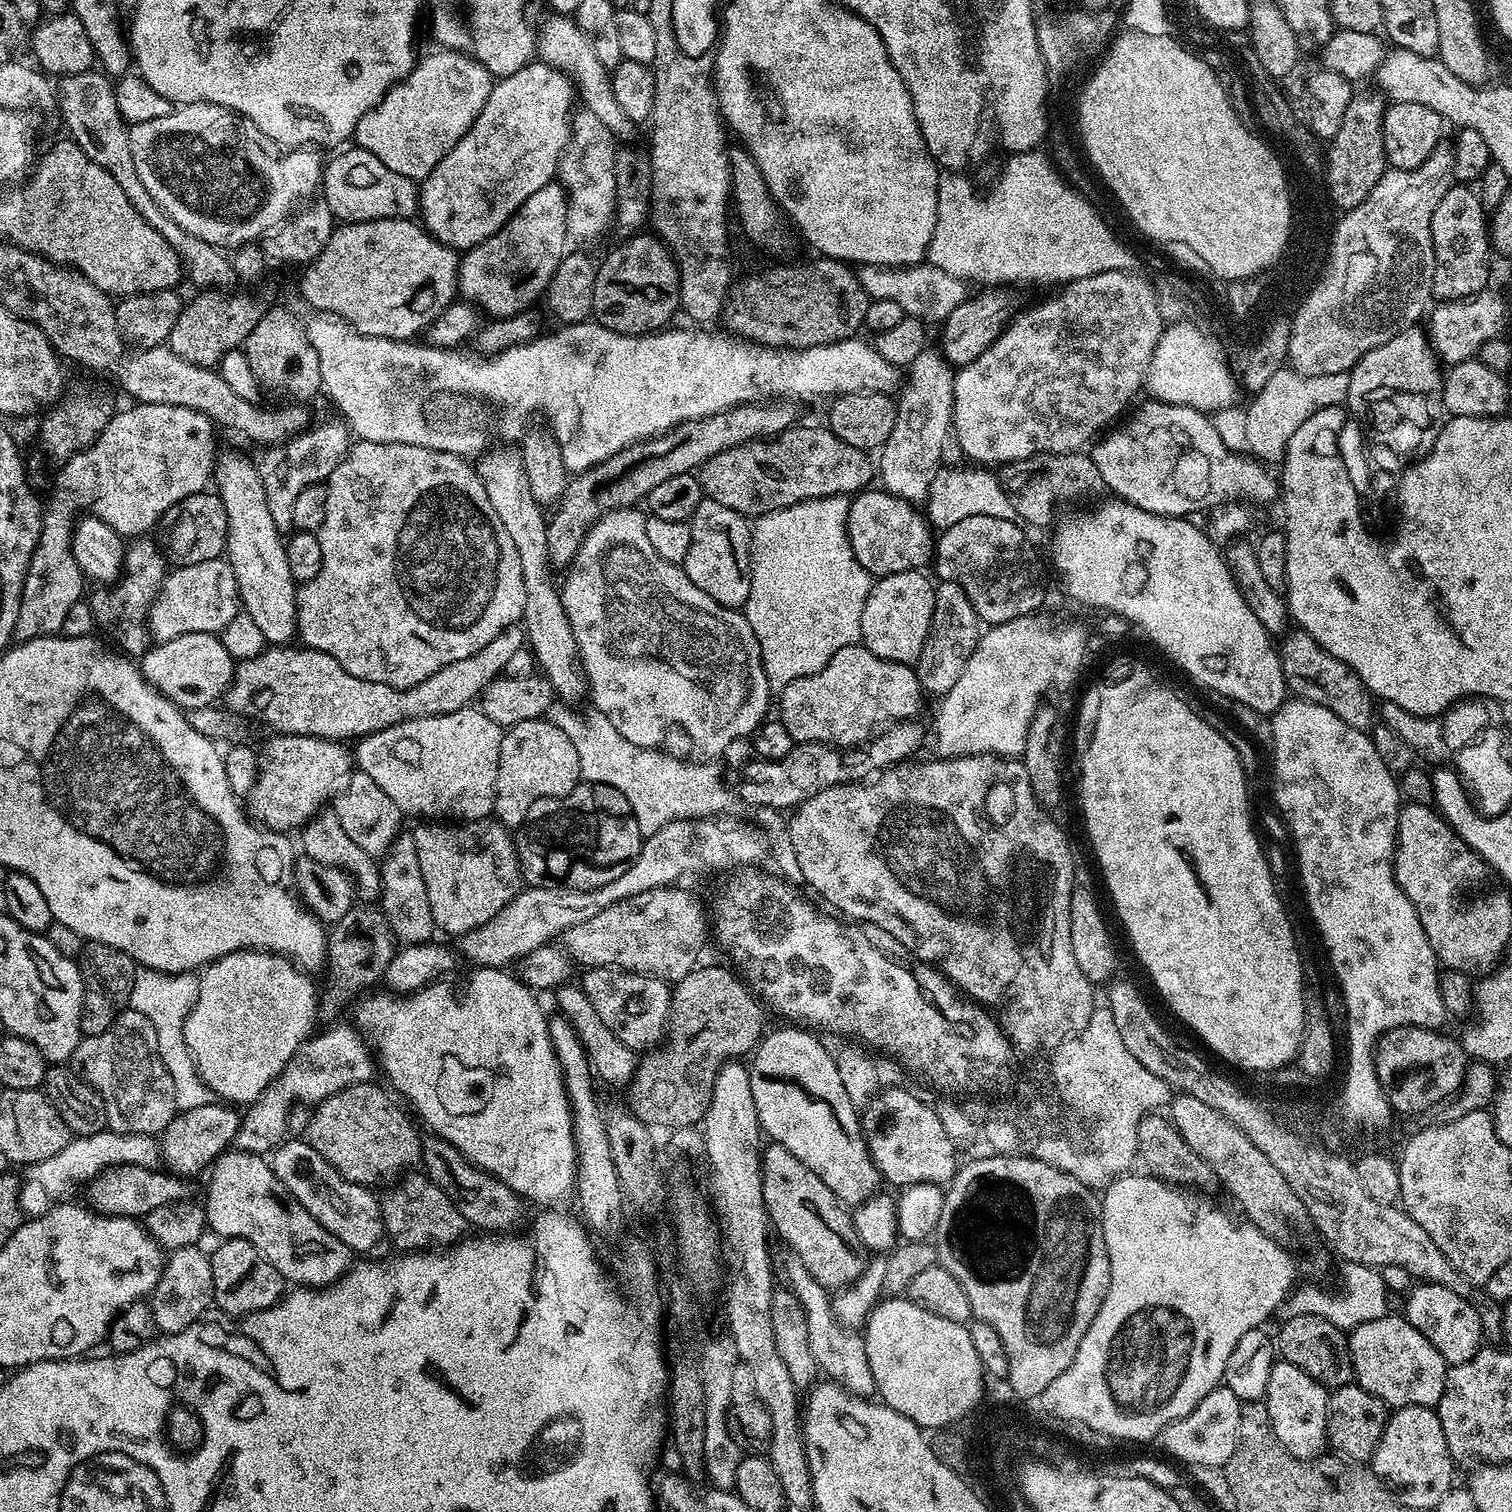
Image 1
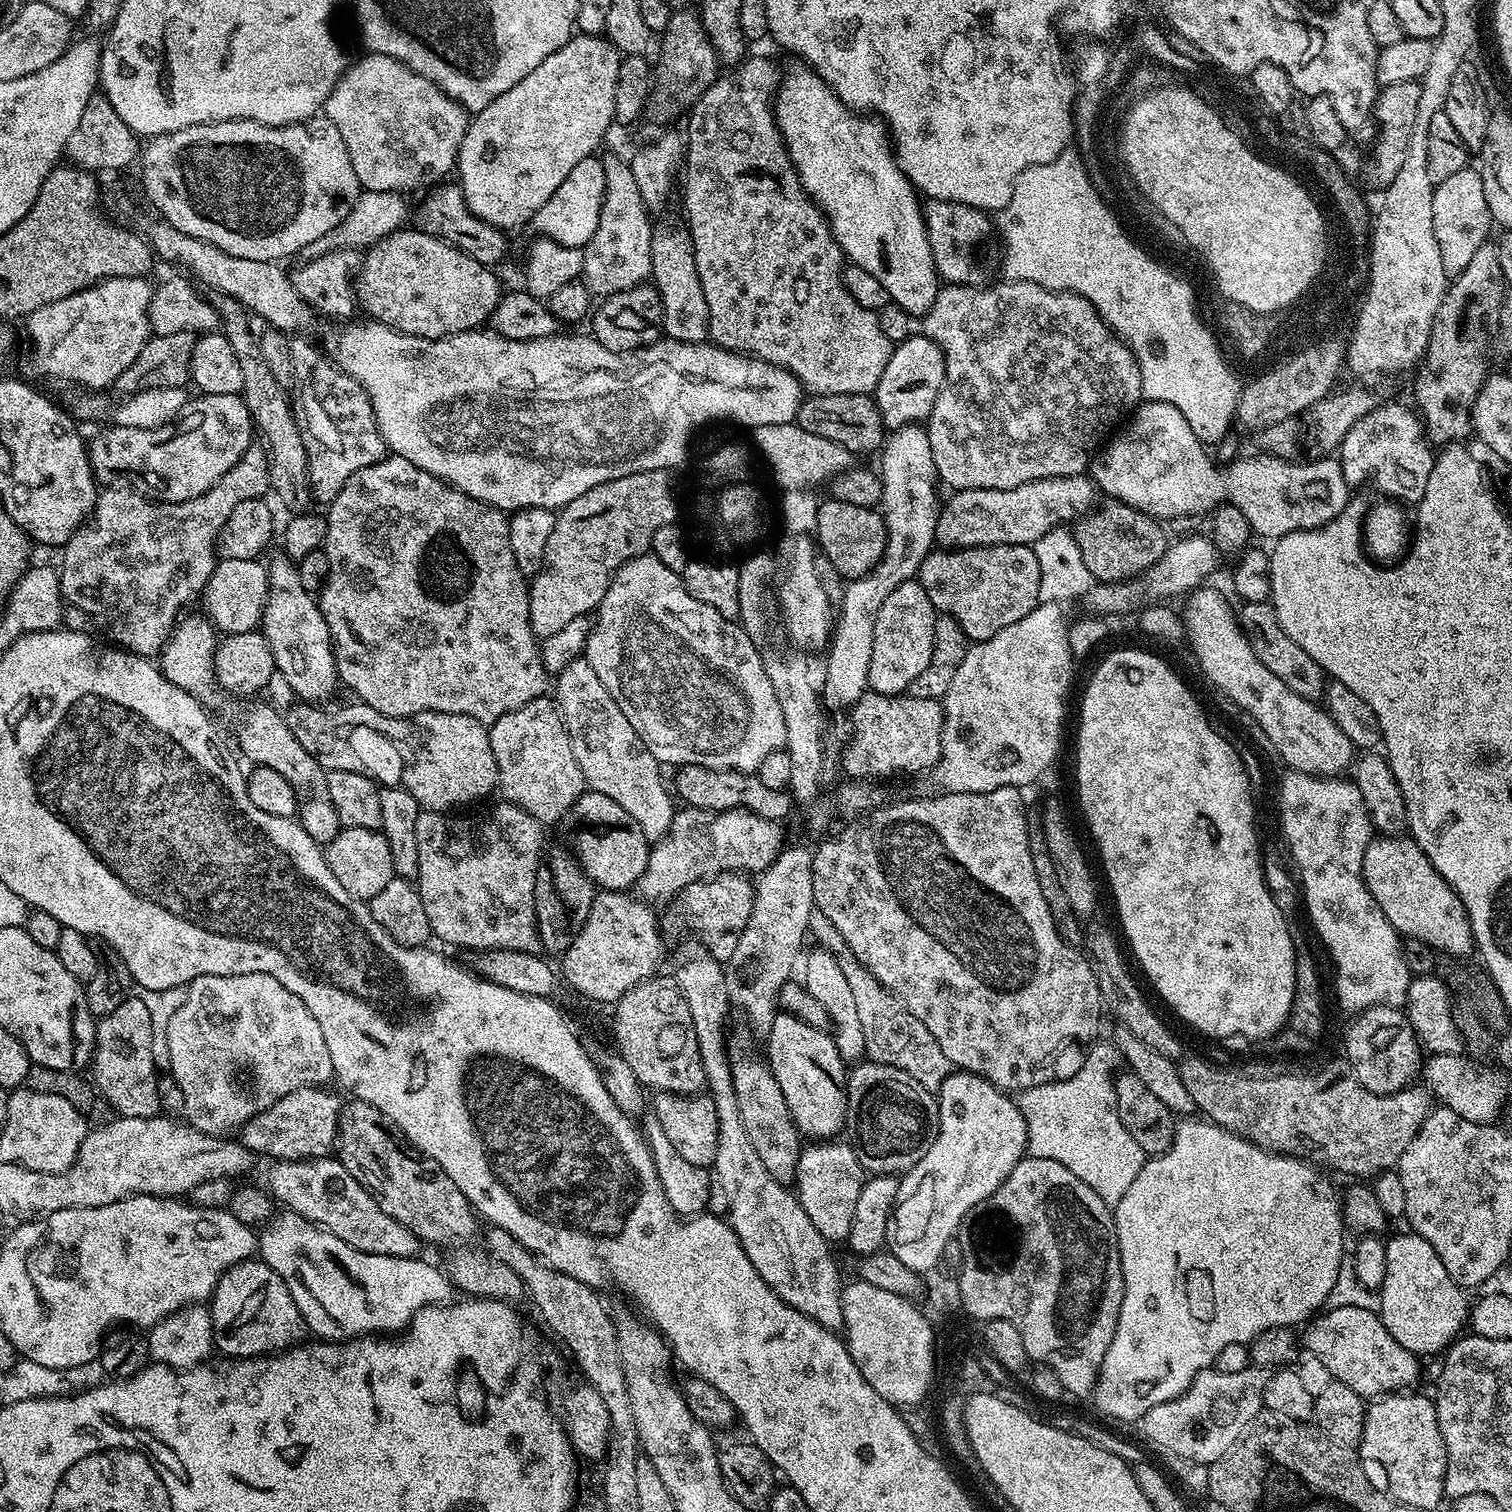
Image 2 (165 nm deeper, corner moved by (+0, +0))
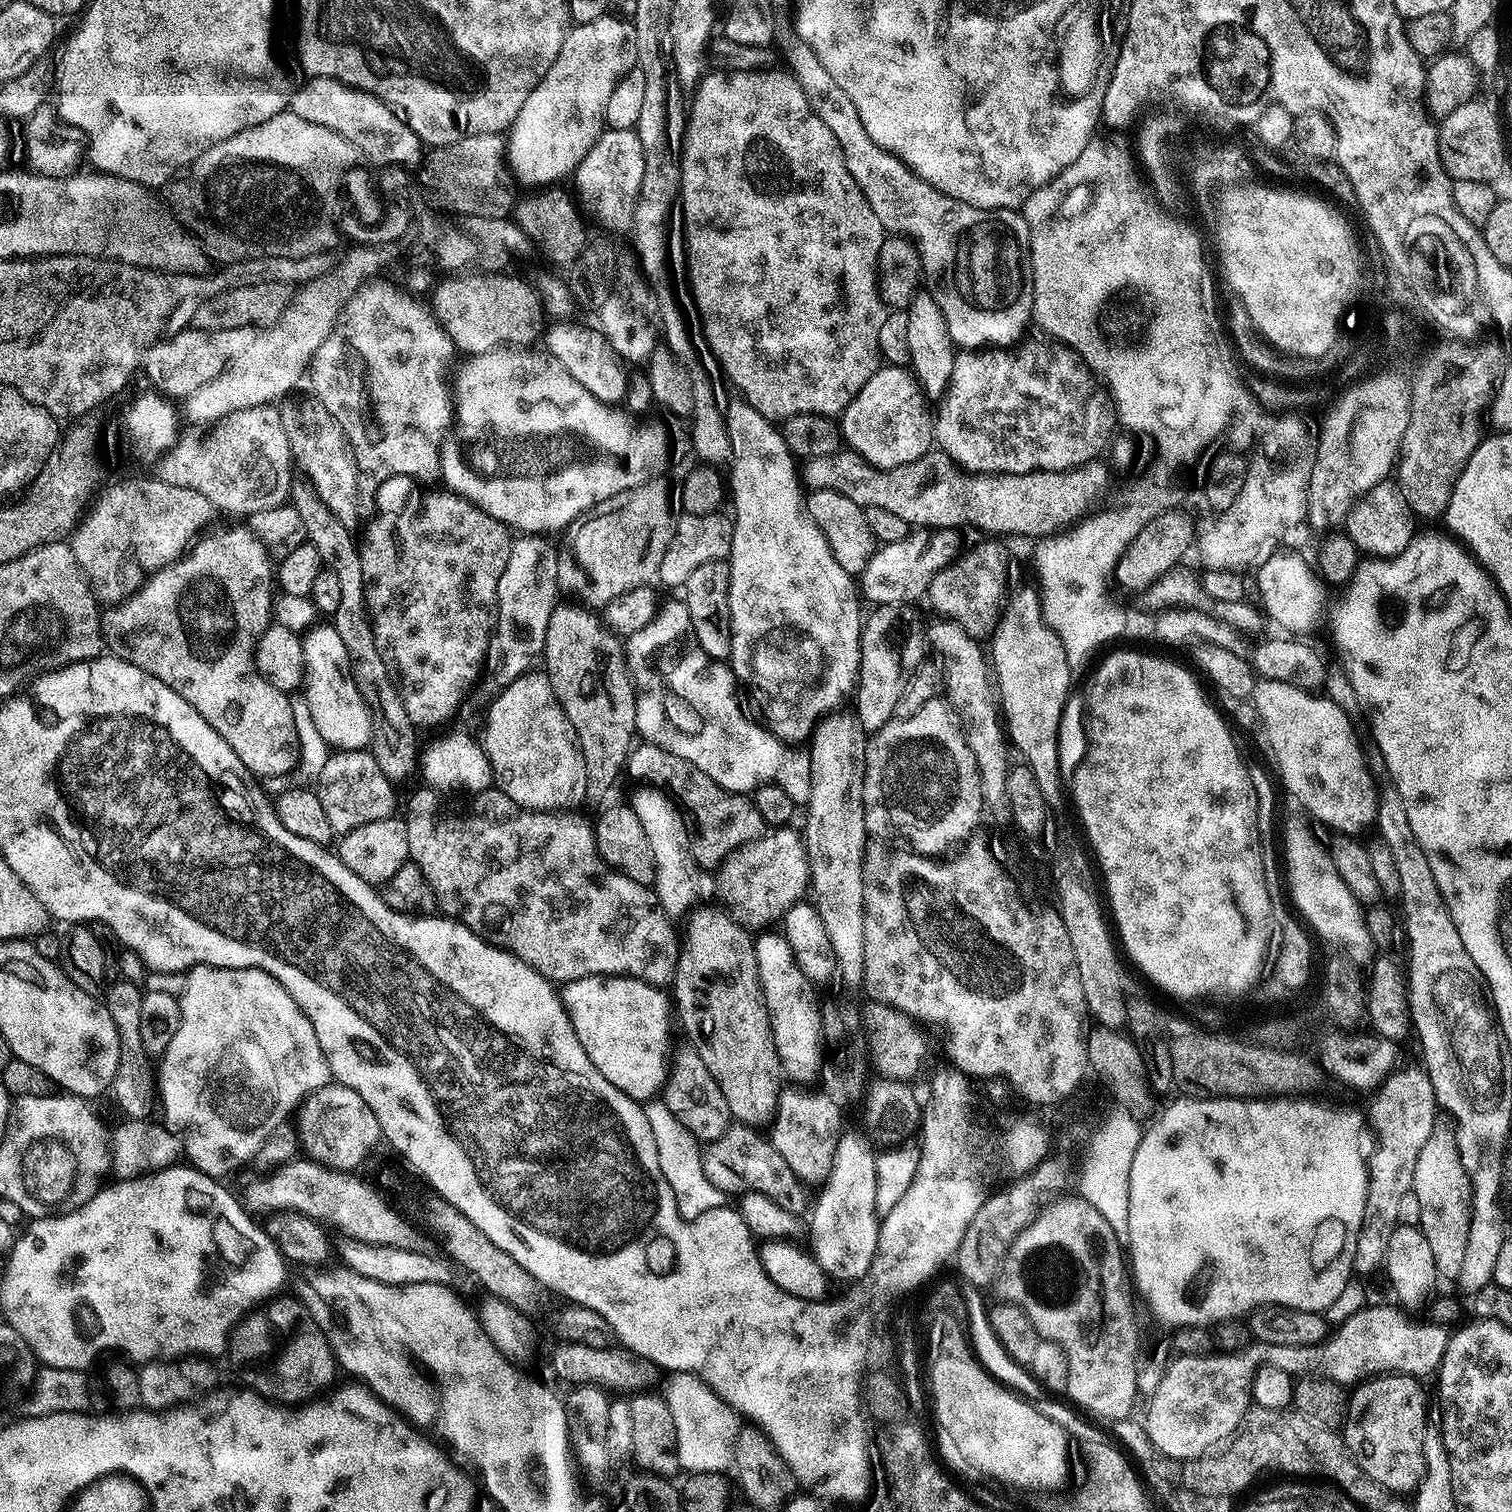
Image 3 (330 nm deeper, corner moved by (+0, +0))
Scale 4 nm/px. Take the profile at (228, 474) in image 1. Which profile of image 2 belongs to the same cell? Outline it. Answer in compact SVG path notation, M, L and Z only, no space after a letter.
M283 554L267 561L268 597L264 607L262 631L274 654L276 671L294 686L294 694L304 702L324 702L338 688L336 655L332 653L330 630L317 597L302 586L296 564Z

